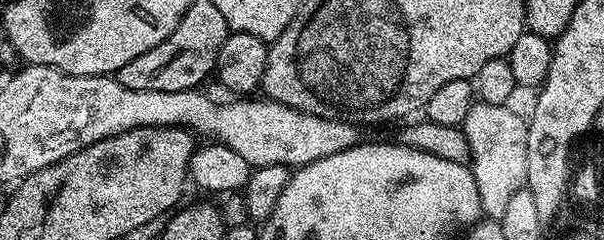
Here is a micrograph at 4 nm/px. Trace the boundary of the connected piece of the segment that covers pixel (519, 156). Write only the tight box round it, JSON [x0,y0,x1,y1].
[464,102,528,210]

